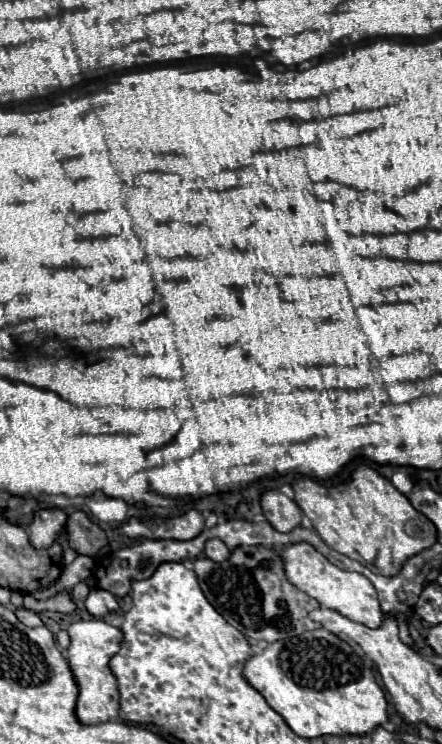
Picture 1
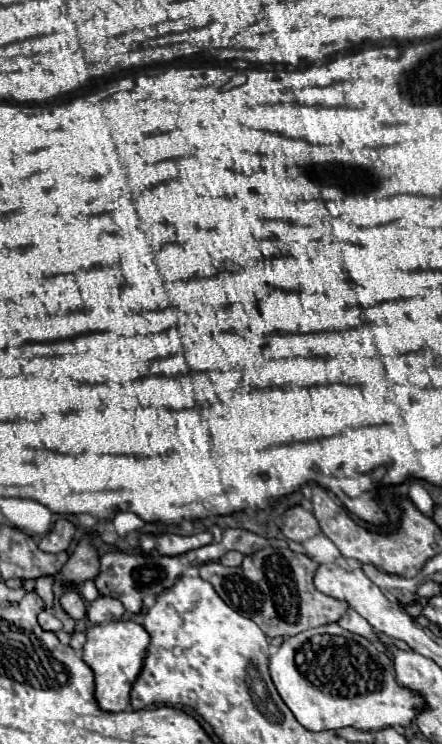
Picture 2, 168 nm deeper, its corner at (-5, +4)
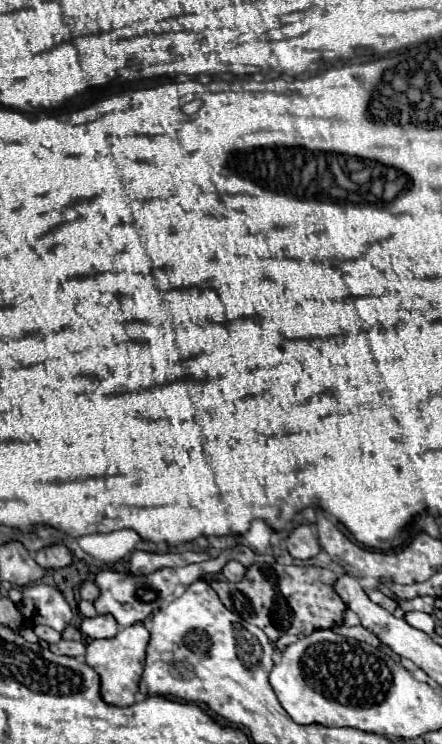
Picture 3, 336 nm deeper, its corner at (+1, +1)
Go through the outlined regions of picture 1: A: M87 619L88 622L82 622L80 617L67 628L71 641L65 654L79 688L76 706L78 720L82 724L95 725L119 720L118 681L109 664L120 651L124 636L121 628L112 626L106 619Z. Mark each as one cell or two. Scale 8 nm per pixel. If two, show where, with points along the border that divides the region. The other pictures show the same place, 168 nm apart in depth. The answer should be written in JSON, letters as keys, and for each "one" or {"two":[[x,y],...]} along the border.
{"A":"one"}

